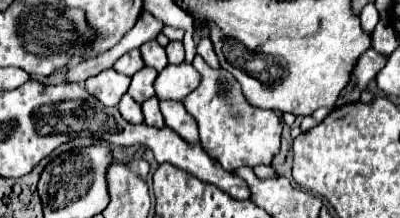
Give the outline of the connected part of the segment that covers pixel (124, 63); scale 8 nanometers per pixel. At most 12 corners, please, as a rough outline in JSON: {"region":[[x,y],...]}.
{"region":[[138,48],[118,58],[114,70],[134,76],[144,68],[144,60]]}

